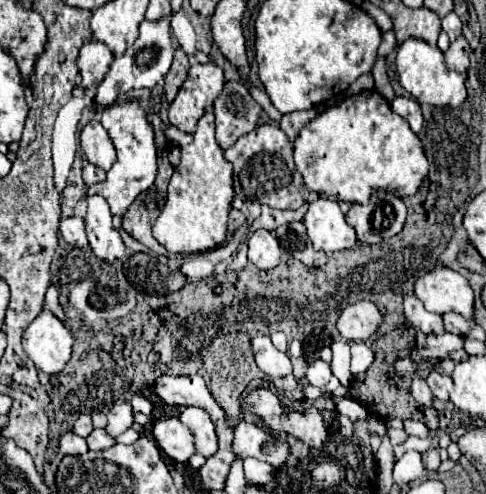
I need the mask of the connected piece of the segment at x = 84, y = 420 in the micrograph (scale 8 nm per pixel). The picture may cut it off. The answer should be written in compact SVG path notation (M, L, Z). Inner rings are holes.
M82 414L82 416L76 420L72 432L76 432L76 434L82 436L82 438L86 438L86 436L92 432L92 420L90 420L90 414Z

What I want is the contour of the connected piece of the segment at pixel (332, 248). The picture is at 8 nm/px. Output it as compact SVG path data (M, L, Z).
M318 198L318 200L310 202L308 204L308 212L304 214L302 222L304 222L304 226L308 230L308 238L312 240L316 250L324 250L326 254L332 254L332 252L338 252L338 250L352 248L356 244L356 232L354 232L352 226L346 224L344 214L342 214L338 202L334 202L334 200Z

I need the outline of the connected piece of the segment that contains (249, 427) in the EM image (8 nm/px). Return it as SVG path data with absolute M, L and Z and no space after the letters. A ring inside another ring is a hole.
M244 420L234 428L232 452L236 458L254 456L274 468L280 468L288 458L288 446L282 438L272 436L266 428Z

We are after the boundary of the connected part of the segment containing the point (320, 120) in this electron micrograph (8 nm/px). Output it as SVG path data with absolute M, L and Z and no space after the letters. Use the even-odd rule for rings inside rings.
M376 90L348 96L320 112L300 130L292 146L296 170L304 176L308 190L350 204L368 204L376 190L392 192L400 198L412 196L430 168L420 138Z

